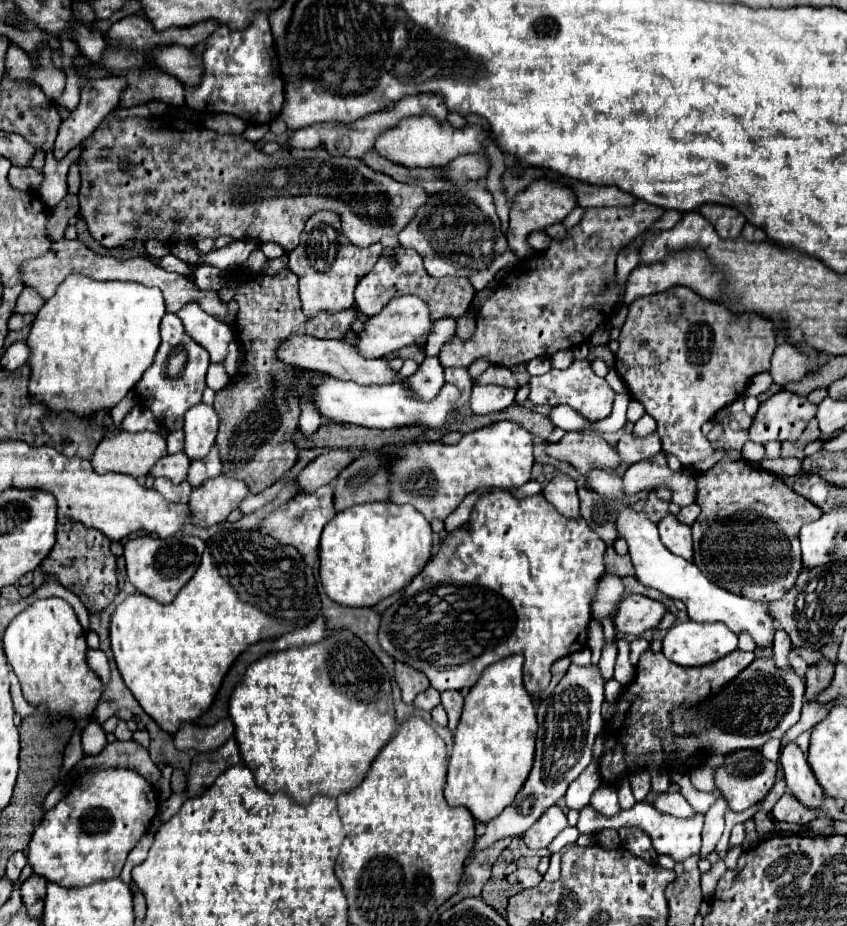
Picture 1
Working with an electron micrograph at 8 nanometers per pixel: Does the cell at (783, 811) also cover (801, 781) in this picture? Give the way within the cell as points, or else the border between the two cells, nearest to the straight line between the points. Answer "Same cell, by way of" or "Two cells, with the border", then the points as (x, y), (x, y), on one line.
Two cells, with the border (787, 791), (791, 792), (797, 799), (799, 799), (799, 801), (801, 801), (801, 803), (803, 803), (805, 807), (809, 807), (809, 809), (818, 810)

